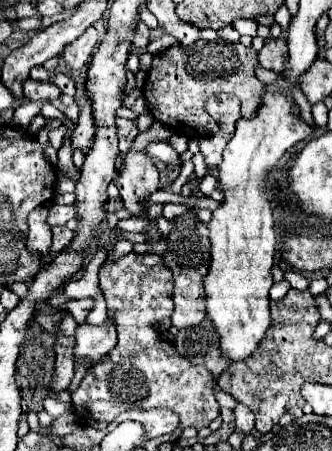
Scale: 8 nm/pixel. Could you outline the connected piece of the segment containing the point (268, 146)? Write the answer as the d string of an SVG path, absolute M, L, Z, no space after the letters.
M274 84L264 86L260 108L250 118L240 118L236 122L236 132L224 148L224 160L218 166L218 190L224 194L222 204L214 210L212 220L208 222L210 230L210 270L204 278L206 290L206 316L212 320L214 330L220 336L220 356L228 362L240 362L250 358L260 340L264 338L270 326L270 298L268 292L272 288L272 266L276 254L276 232L274 232L274 216L272 216L272 202L268 200L268 178L278 160L284 156L286 150L294 148L302 140L310 138L312 128L302 120L300 114L294 114L296 100L294 96Z

